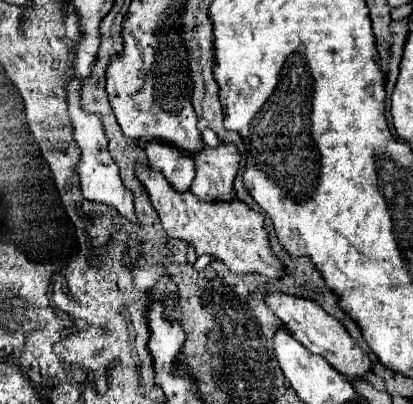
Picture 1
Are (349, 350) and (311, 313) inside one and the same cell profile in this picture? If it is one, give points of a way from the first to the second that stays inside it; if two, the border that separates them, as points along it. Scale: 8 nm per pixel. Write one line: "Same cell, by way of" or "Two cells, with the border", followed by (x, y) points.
Same cell, by way of (333, 336)

